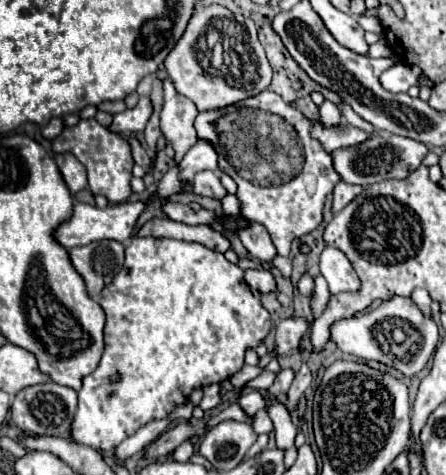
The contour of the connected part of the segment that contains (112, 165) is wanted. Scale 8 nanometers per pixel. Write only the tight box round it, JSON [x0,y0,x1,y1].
[53,118,133,204]

